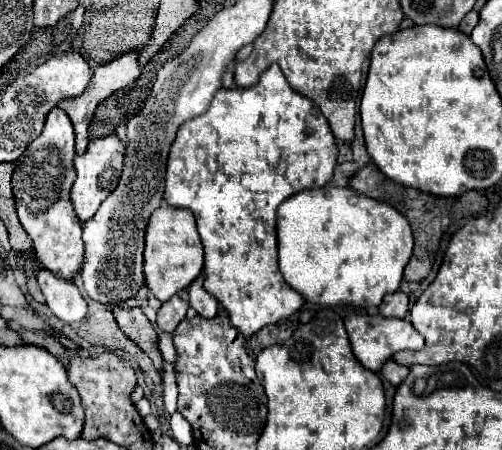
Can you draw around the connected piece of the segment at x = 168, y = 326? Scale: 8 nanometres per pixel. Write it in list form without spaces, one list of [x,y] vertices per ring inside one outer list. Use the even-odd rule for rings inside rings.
[[[180,290],[158,310],[158,320],[156,320],[158,328],[162,332],[174,332],[178,322],[186,318],[186,310],[188,310],[188,290]]]

